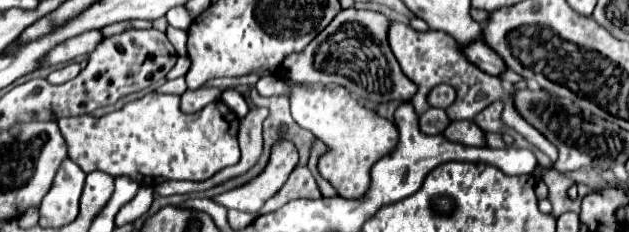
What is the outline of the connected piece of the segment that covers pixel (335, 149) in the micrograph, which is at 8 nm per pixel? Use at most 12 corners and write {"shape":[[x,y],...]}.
{"shape":[[277,75],[255,87],[287,95],[293,119],[329,147],[317,169],[361,199],[395,123],[345,87]]}

